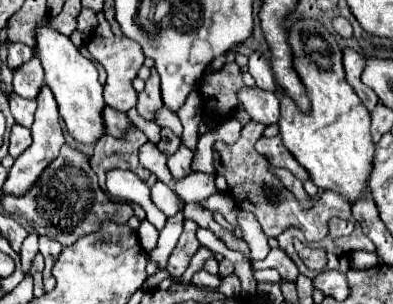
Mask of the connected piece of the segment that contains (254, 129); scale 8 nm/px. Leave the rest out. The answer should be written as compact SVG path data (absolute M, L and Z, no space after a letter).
M247 123L241 129L241 137L239 137L237 143L233 143L233 145L215 143L213 145L217 173L227 179L231 197L235 199L237 207L243 209L243 211L255 213L255 217L261 223L261 227L263 227L263 231L265 231L267 237L277 237L285 229L297 227L297 229L303 231L303 235L305 235L307 241L321 241L321 239L325 239L329 235L329 219L331 217L347 219L347 221L351 221L355 225L355 231L349 237L337 239L337 245L343 251L357 251L357 249L361 249L361 251L375 253L373 241L367 239L367 235L363 233L361 225L351 215L351 207L345 201L341 201L341 195L333 195L333 191L323 191L321 193L321 199L313 207L309 207L309 209L301 207L301 203L295 199L295 195L291 191L287 191L283 187L283 183L269 171L267 159L263 155L259 155L255 151L255 147L253 147L255 141L263 135L263 129L265 129L265 125L261 125L261 123Z

